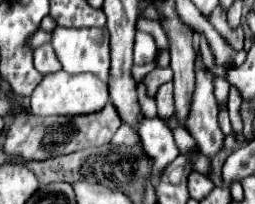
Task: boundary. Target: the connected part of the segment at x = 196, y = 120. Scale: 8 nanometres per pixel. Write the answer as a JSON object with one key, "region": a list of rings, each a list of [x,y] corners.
{"region":[[[200,51],[196,53],[196,89],[192,93],[192,107],[186,117],[186,131],[196,139],[198,149],[212,157],[218,153],[224,141],[224,133],[218,127],[218,103],[214,97],[214,73],[204,65]]]}

